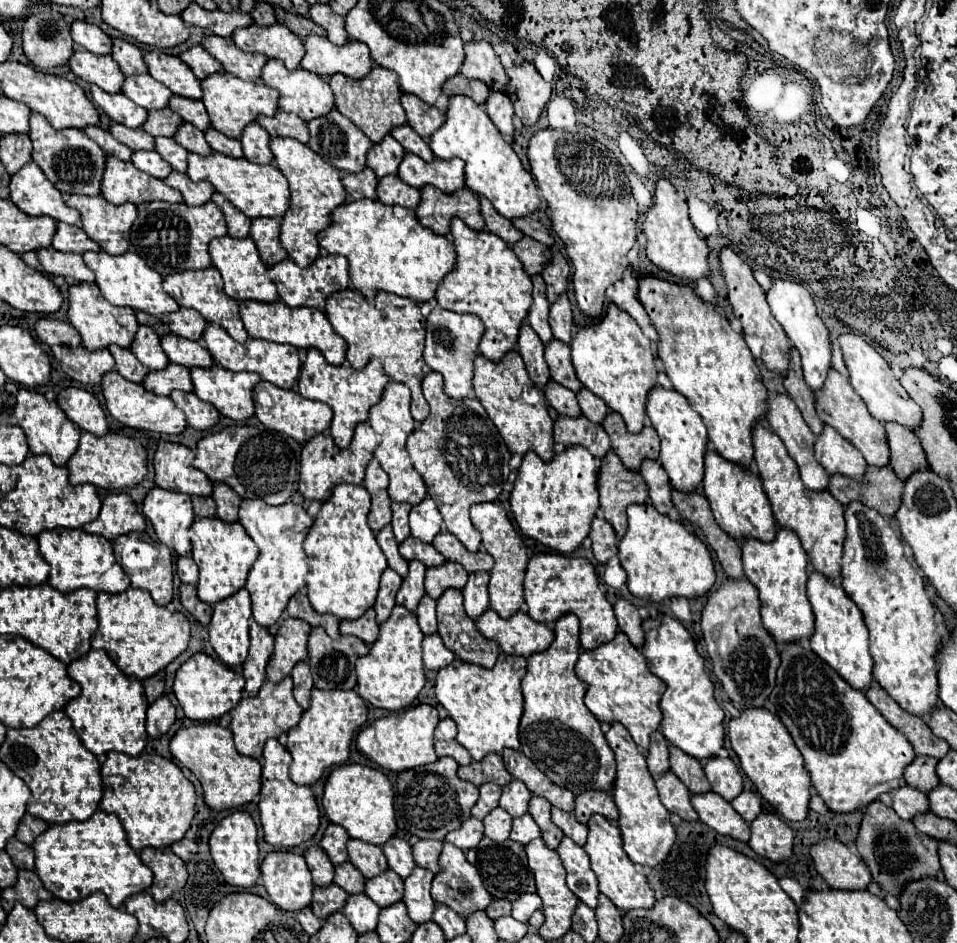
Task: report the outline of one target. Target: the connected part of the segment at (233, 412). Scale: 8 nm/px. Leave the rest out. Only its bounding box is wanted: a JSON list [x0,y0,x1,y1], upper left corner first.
[193,365,261,421]

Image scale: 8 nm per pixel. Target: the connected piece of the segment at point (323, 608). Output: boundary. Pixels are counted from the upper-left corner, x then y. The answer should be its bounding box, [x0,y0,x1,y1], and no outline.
[305,485,387,619]

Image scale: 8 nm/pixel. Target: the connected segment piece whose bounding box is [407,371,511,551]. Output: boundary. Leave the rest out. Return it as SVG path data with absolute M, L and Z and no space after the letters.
M429 371L423 379L423 395L431 407L429 417L423 423L417 423L413 433L407 437L407 453L413 459L413 465L417 473L423 477L427 495L437 503L443 521L447 525L447 531L453 533L469 551L479 551L481 547L481 537L479 531L473 527L469 519L469 507L473 503L483 503L483 501L495 501L497 495L503 489L503 483L509 477L509 459L511 453L501 439L497 427L489 419L487 411L477 399L451 399L443 393L443 377L435 371Z

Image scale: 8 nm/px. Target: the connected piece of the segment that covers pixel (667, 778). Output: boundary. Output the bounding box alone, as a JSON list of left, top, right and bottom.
[655,771,697,821]

